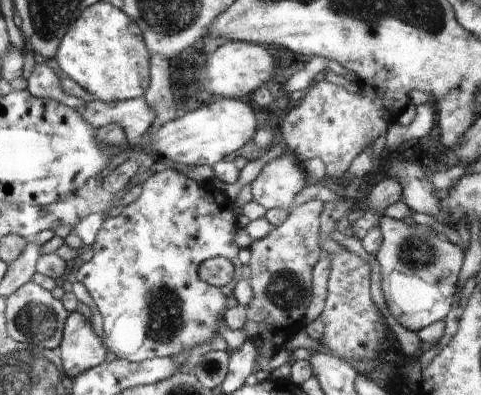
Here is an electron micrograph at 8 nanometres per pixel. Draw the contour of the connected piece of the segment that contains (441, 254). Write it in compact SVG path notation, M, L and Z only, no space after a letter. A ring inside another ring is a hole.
M386 215L380 217L378 228L382 233L382 244L376 253L376 259L381 266L382 290L390 313L403 327L416 332L439 320L444 320L453 305L455 283L460 278L464 260L461 248L448 240L445 234L440 234L429 226L408 225L403 220L396 220Z

